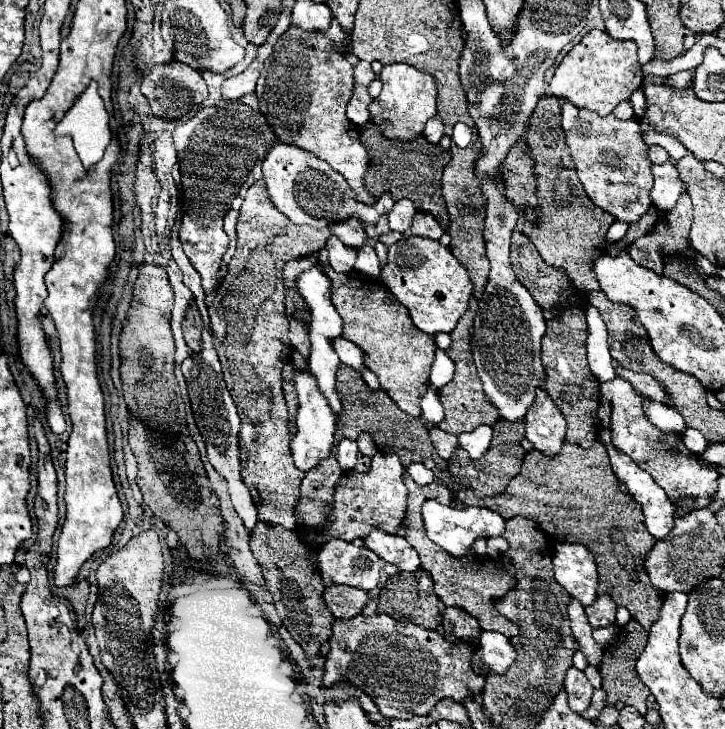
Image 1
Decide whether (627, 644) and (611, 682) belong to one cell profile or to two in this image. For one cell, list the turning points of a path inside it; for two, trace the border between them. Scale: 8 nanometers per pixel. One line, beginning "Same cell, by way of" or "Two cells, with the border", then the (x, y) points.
Same cell, by way of (616, 664)

